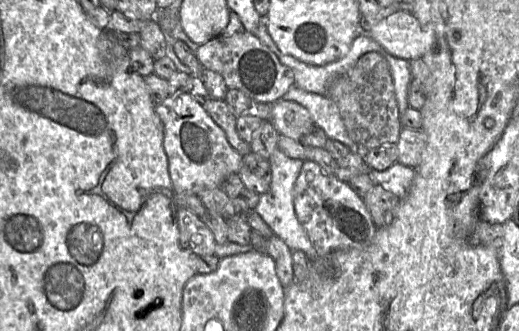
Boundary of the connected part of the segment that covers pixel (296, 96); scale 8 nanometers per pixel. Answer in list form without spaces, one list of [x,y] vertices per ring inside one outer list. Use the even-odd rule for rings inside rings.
[[[293,85],[282,98],[305,107],[313,123],[320,126],[328,138],[343,143],[351,150],[356,149],[357,144],[349,137],[337,106],[328,96],[308,92]]]

